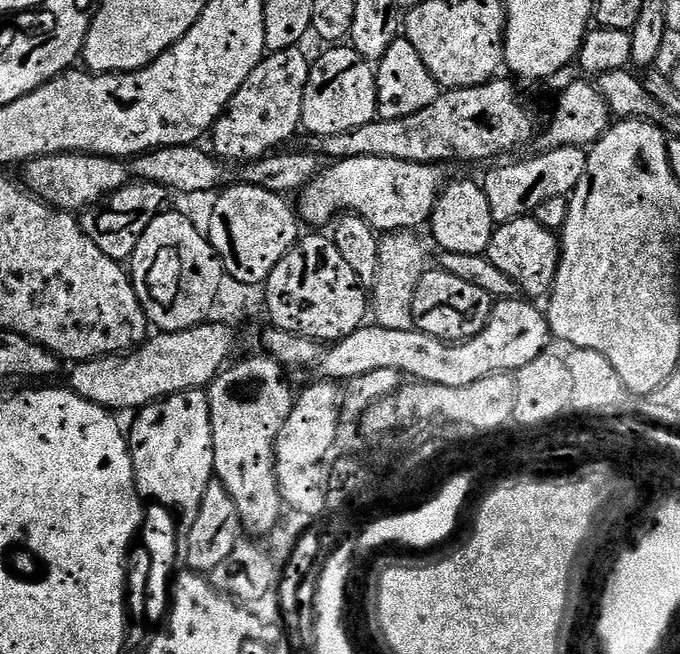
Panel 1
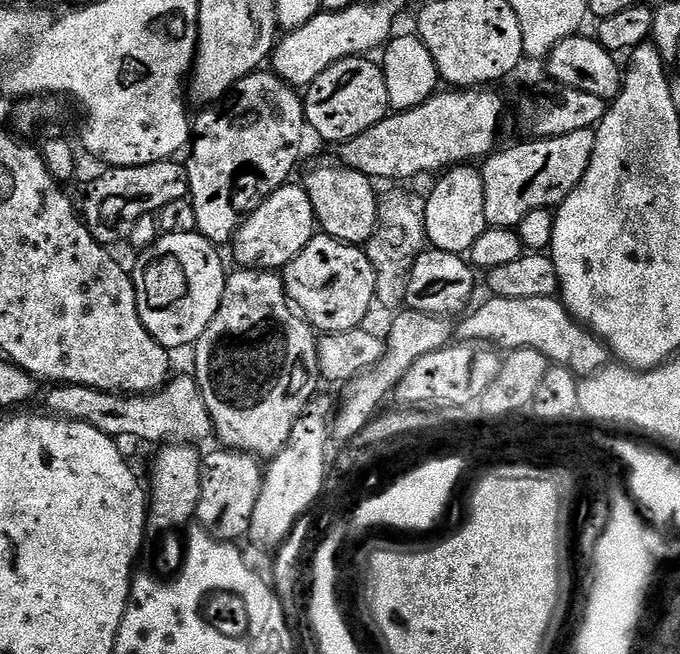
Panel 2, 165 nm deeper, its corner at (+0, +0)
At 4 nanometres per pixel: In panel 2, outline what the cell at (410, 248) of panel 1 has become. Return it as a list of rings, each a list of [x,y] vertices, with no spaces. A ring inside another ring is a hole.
[[[388,192],[376,205],[376,229],[368,239],[366,251],[376,275],[376,300],[396,310],[404,304],[406,286],[414,262],[426,250],[426,199],[416,192]]]

